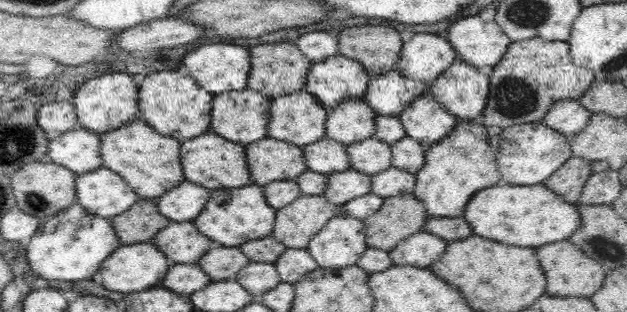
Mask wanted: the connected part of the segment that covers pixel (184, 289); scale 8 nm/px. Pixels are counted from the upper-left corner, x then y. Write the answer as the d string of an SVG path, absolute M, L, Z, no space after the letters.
M174 264L170 265L161 286L181 294L193 294L212 282L207 276L197 264Z

